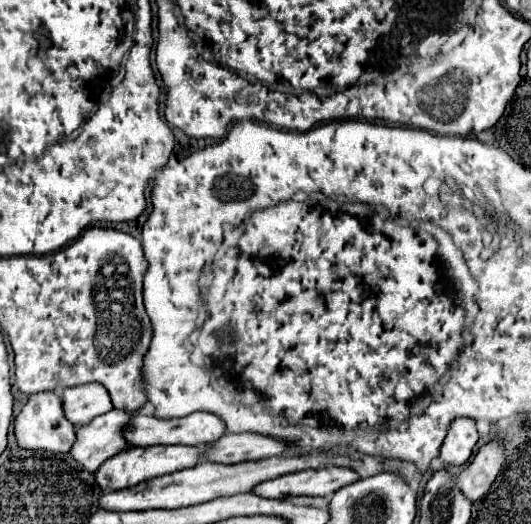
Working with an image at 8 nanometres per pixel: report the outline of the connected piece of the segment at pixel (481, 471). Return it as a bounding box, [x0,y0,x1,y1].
[456,442,504,500]

